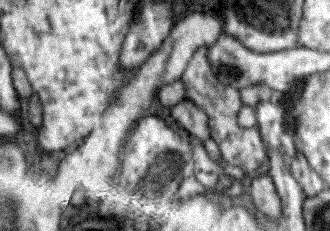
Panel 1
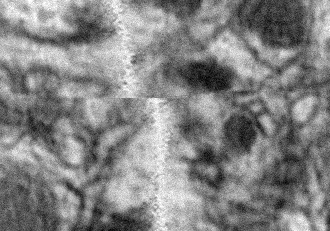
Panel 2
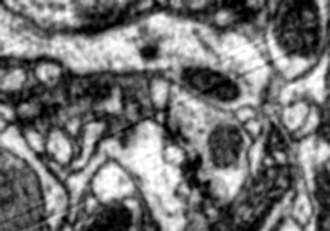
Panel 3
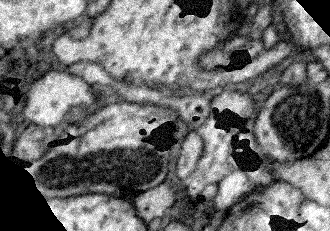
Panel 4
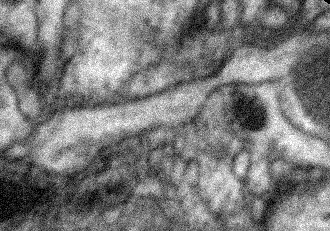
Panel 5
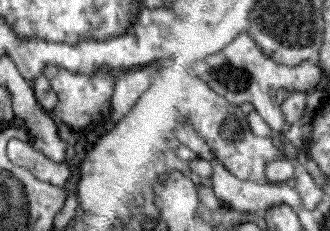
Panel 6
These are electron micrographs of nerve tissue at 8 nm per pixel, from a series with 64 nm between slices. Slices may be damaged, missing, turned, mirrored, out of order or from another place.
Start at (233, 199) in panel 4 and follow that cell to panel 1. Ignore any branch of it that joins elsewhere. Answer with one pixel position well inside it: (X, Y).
(253, 95)

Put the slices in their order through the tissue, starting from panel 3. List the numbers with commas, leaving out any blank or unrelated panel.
3, 2, 6, 5, 1, 4

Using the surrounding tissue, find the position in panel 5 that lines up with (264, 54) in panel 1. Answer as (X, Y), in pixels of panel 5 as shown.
(289, 124)

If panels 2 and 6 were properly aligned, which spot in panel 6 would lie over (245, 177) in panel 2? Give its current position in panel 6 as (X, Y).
(236, 177)

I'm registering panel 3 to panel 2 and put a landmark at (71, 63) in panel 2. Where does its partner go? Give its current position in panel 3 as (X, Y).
(82, 56)

